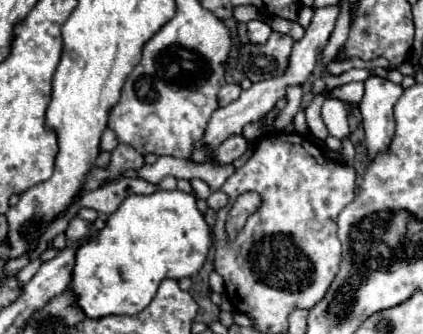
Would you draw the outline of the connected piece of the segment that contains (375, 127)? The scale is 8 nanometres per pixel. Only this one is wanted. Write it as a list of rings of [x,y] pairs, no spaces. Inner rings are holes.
[[[372,75],[364,81],[364,99],[360,103],[360,113],[364,119],[364,131],[366,131],[366,143],[370,157],[378,155],[378,151],[386,151],[392,131],[394,131],[394,119],[392,119],[392,107],[402,95],[402,87],[382,79],[378,75]]]

